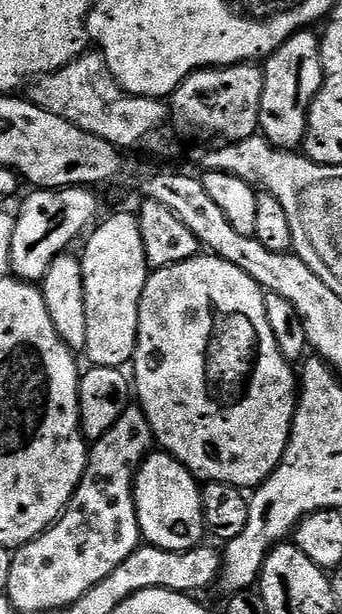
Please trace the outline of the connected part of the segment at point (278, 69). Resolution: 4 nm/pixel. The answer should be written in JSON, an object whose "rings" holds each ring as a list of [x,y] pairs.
{"rings":[[[312,30],[295,32],[277,52],[263,61],[260,132],[275,148],[299,149],[308,133],[308,111],[324,85],[321,37],[314,33]]]}

